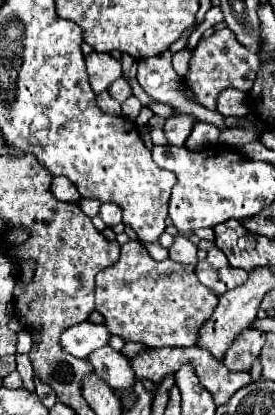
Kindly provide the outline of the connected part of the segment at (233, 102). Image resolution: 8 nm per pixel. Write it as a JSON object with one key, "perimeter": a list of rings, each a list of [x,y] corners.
{"perimeter":[[[221,90],[217,96],[217,112],[223,116],[243,116],[249,112],[247,94],[241,90]]]}

